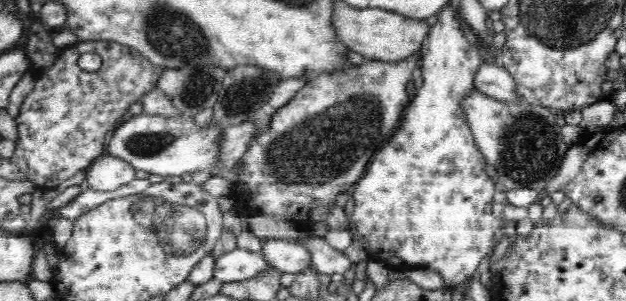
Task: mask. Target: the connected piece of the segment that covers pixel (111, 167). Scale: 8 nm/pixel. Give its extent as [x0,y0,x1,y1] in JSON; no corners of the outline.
[84,151,136,193]

